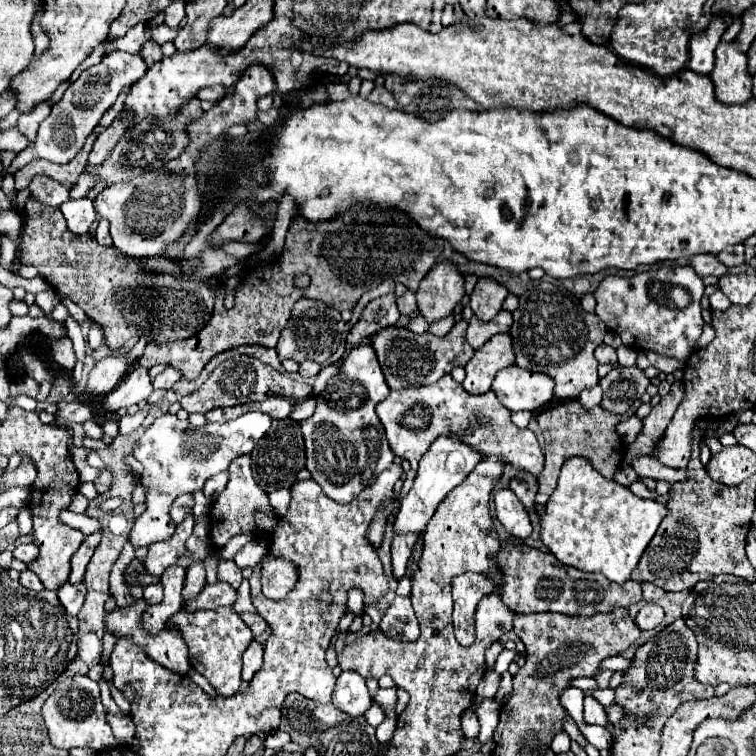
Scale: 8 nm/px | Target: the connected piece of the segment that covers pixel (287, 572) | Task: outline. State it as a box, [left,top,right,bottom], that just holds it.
[260,549,298,601]

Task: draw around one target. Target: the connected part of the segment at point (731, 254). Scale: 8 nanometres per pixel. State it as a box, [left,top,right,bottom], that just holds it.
[718,245,744,267]

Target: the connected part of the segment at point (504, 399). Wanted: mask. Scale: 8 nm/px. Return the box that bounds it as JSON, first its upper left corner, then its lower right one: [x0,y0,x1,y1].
[492,365,554,411]

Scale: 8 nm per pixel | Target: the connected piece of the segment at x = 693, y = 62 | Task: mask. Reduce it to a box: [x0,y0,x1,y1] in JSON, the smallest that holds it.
[688,15,726,75]

